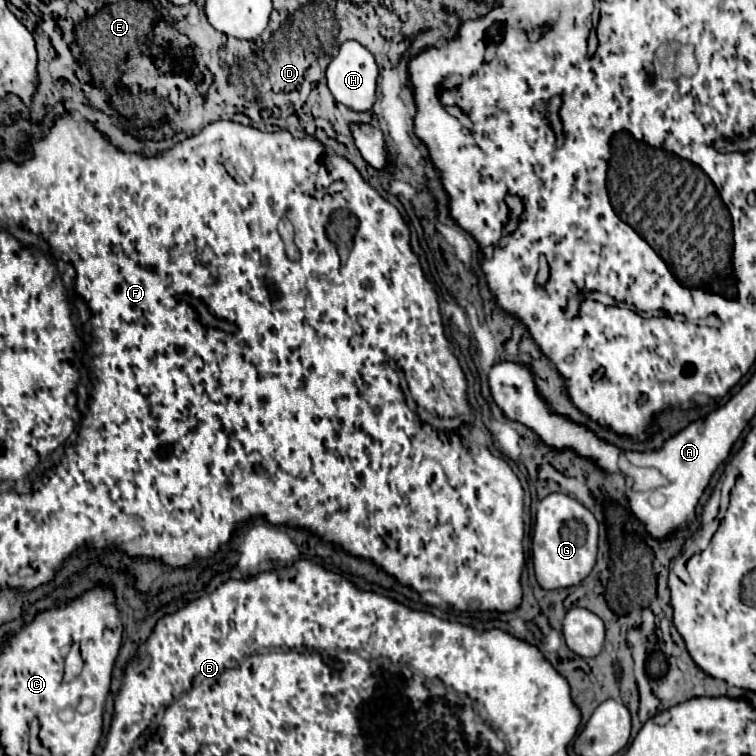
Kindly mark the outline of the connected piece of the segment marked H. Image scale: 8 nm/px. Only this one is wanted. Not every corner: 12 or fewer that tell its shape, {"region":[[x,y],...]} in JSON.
{"region":[[345,41],[327,67],[333,97],[359,113],[373,109],[379,65]]}

